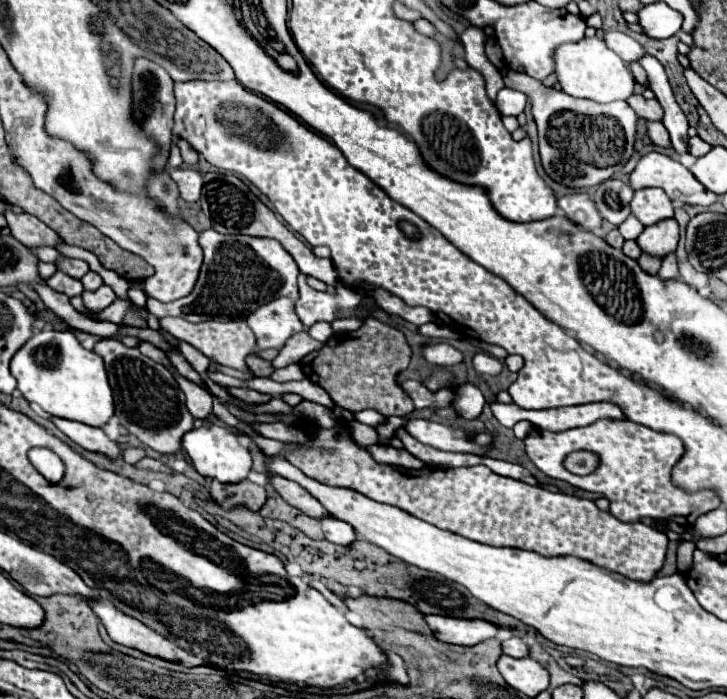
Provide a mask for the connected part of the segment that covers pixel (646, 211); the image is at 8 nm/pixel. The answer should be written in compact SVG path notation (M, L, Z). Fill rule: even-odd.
M662 189L636 191L630 207L632 207L632 215L638 217L638 221L646 227L674 217L672 201L668 199L668 195Z

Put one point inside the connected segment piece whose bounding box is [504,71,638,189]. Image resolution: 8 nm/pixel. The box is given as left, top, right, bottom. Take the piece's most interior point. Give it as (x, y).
(590, 142)

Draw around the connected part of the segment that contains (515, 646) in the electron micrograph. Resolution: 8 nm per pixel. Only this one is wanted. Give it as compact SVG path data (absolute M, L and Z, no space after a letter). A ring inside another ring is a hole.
M512 637L512 639L508 639L508 641L504 641L502 643L502 649L504 649L504 653L506 655L510 655L510 657L528 657L528 653L530 653L530 649L528 649L528 645L524 645L518 637Z

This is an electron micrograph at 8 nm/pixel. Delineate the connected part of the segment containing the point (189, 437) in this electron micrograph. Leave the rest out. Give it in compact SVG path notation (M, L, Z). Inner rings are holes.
M210 425L210 427L200 427L200 429L192 429L184 435L182 439L182 447L188 453L194 469L202 475L202 477L210 477L216 479L220 483L240 483L248 477L250 469L252 469L252 457L250 451L240 443L238 435L224 427L224 425Z

